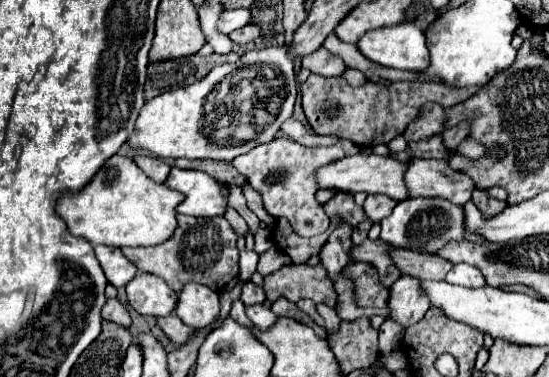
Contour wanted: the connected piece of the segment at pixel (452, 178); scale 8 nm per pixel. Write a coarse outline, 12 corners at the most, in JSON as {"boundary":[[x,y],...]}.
{"boundary":[[411,159],[409,197],[445,197],[463,205],[475,181],[443,159]]}

